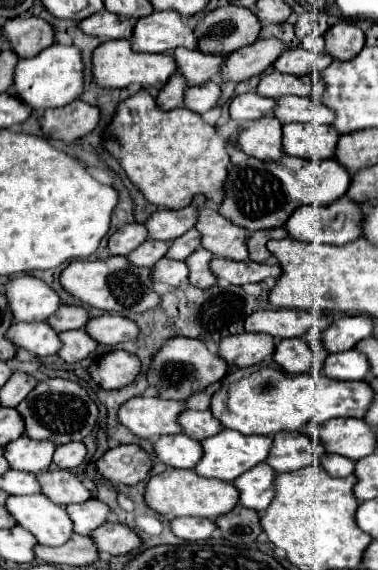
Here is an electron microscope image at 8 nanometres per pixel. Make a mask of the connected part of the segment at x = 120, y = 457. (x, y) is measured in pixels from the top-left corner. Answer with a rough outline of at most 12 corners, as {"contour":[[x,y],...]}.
{"contour":[[117,445],[97,461],[107,481],[123,485],[149,477],[149,453]]}

